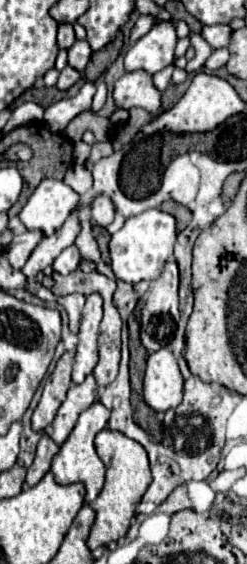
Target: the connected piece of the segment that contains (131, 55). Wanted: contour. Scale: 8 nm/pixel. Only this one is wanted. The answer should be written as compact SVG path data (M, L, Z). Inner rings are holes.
M171 22L155 24L145 36L141 36L125 54L125 70L145 70L155 74L173 64L173 52L177 44L175 26Z

